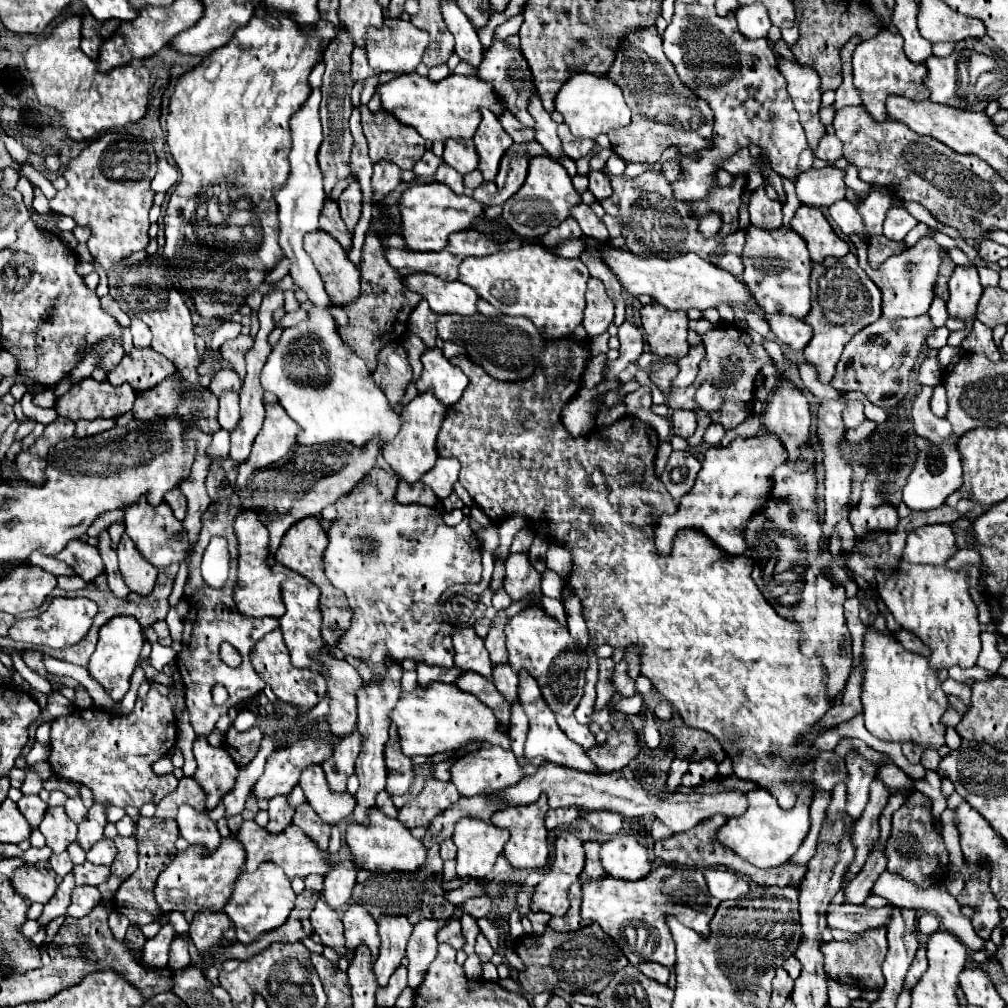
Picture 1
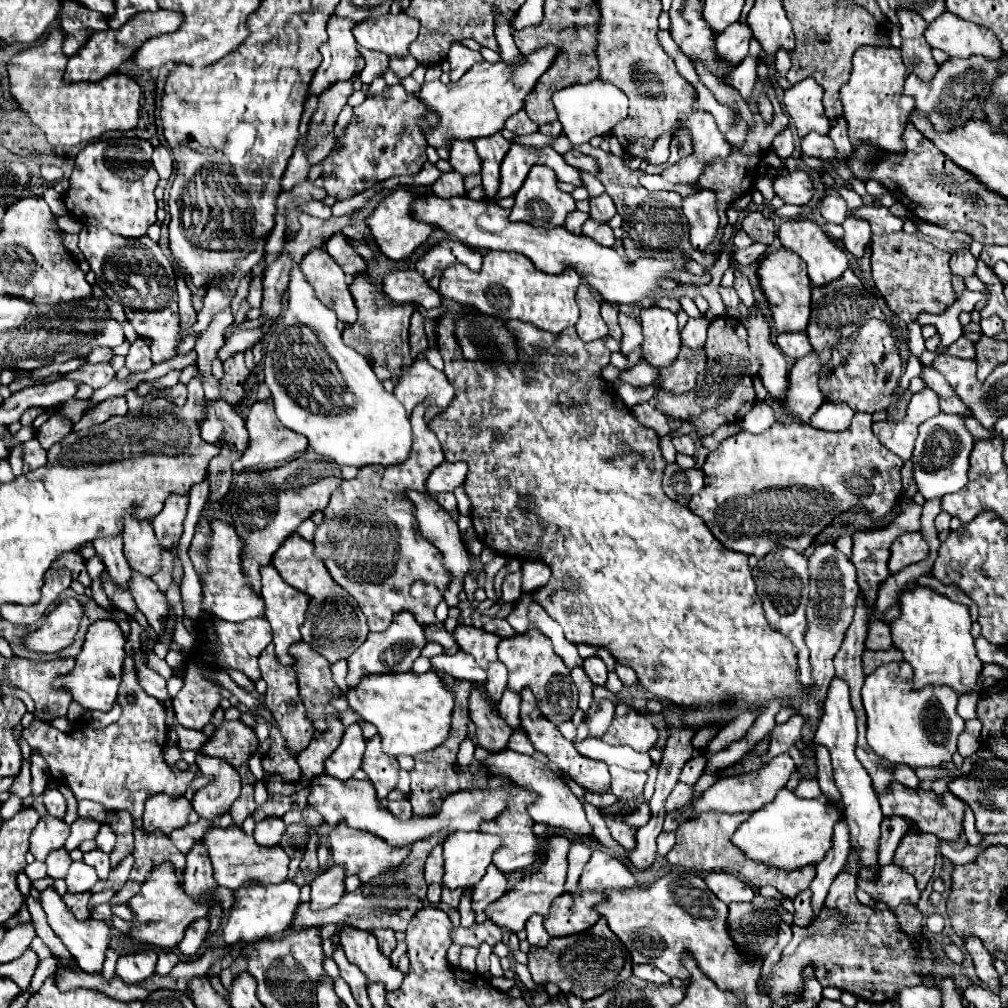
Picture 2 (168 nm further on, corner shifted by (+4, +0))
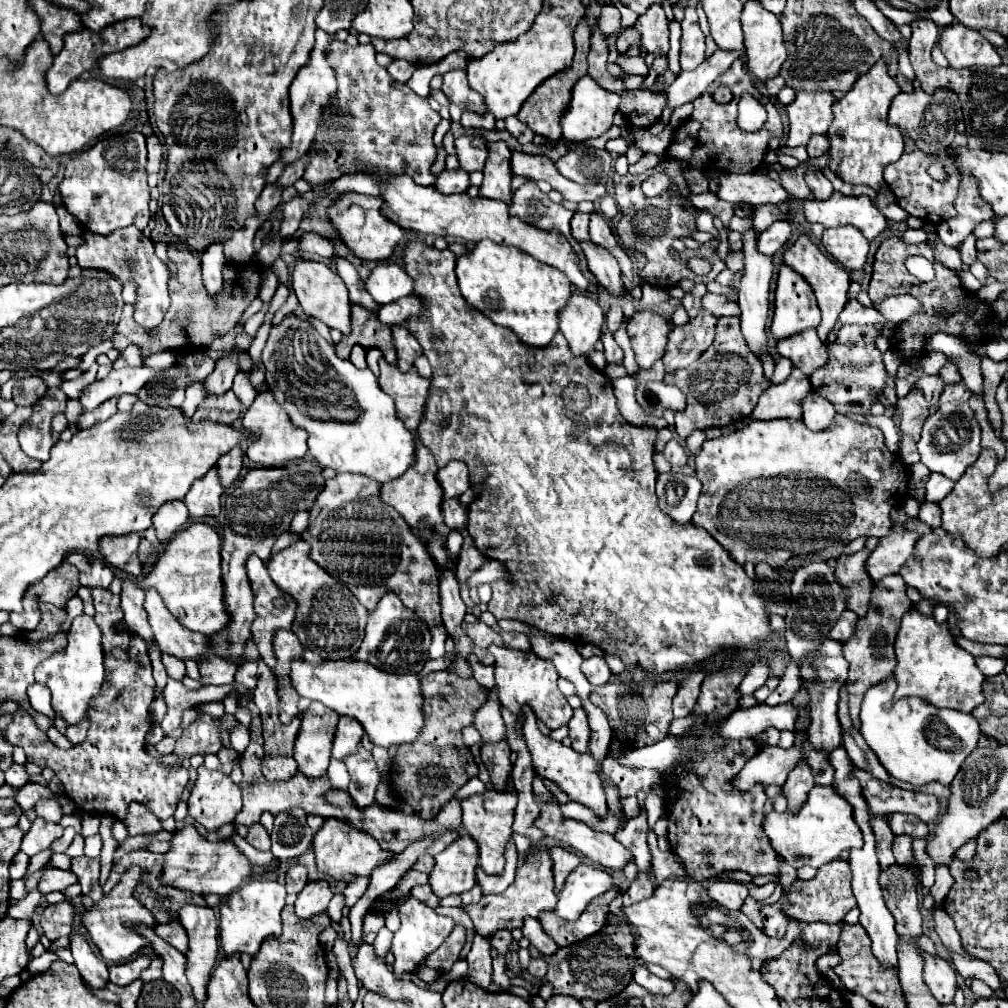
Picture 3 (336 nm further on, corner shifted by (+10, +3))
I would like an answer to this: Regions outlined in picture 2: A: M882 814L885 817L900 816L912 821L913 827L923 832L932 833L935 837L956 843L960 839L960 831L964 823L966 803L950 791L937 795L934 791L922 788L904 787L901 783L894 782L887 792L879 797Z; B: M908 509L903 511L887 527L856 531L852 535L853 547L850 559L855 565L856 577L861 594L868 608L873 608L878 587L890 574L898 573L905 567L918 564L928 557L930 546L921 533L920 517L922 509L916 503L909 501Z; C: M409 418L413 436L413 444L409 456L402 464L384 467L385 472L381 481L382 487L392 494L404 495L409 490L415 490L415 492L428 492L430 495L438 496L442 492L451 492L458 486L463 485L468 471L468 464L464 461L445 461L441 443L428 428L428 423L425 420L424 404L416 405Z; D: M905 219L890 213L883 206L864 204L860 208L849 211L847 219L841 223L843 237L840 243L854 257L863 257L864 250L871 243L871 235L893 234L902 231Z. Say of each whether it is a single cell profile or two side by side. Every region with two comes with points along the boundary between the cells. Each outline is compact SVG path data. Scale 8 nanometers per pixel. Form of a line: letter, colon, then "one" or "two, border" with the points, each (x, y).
A: one
B: two, border (919, 530), (904, 532), (891, 543), (889, 557), (886, 561), (890, 573)
C: two, border (444, 459), (427, 476), (424, 482), (426, 491)
D: two, border (849, 216), (860, 216), (865, 219), (869, 223), (872, 234)

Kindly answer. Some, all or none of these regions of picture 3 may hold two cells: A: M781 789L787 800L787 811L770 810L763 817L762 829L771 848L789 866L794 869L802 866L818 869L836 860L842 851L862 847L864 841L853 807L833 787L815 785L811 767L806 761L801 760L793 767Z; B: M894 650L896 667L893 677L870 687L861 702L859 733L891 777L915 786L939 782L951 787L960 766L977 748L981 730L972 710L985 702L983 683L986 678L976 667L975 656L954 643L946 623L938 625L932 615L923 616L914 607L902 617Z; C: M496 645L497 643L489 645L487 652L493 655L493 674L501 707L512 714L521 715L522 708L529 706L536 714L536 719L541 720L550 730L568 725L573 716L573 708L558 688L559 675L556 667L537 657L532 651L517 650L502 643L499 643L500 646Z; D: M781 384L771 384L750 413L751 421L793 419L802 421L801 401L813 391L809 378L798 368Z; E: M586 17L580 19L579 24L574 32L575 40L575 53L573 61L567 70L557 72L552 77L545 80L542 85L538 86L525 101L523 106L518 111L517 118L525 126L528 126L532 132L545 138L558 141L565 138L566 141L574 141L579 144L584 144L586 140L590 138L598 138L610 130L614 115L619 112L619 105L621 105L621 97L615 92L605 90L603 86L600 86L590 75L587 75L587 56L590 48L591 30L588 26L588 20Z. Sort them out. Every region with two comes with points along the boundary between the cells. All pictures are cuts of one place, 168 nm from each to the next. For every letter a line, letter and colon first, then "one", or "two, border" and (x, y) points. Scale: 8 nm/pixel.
A: two, border (814, 784), (799, 809), (787, 811)
B: two, border (893, 676), (896, 688), (892, 696), (895, 699), (917, 696), (938, 708), (971, 713)
C: one
D: one
E: two, border (586, 75), (582, 75), (573, 85), (568, 104), (560, 115), (560, 132), (563, 136)

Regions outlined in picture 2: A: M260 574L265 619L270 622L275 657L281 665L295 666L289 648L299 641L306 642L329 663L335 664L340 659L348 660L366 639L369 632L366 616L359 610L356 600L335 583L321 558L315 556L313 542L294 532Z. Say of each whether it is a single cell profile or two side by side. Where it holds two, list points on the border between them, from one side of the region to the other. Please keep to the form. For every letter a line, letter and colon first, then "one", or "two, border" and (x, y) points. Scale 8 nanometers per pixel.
A: two, border (271, 564), (283, 580), (298, 588), (309, 597), (303, 623), (299, 629), (303, 640)

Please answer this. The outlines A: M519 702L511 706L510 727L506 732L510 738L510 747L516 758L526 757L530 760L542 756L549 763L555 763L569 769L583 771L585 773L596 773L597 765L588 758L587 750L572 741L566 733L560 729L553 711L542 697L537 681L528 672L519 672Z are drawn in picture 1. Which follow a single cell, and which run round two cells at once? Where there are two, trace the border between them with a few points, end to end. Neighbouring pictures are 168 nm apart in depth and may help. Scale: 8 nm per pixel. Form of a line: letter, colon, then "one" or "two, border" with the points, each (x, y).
A: two, border (519, 702), (528, 719), (528, 730), (524, 742), (525, 756)

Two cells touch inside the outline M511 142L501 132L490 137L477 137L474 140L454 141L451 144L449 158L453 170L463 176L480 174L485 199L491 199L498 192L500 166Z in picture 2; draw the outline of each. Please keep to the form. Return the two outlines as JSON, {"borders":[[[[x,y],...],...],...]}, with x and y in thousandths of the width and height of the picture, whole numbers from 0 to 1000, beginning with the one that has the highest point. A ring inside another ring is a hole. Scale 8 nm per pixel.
{"borders":[[[[497,131],[486,136],[473,136],[467,139],[477,160],[476,174],[479,178],[478,186],[482,191],[481,197],[487,197],[494,190],[496,182],[496,165],[507,141],[501,138]]],[[[467,139],[450,140],[447,143],[445,157],[449,169],[457,172],[459,175],[476,173],[477,160],[474,156],[472,147]]]]}

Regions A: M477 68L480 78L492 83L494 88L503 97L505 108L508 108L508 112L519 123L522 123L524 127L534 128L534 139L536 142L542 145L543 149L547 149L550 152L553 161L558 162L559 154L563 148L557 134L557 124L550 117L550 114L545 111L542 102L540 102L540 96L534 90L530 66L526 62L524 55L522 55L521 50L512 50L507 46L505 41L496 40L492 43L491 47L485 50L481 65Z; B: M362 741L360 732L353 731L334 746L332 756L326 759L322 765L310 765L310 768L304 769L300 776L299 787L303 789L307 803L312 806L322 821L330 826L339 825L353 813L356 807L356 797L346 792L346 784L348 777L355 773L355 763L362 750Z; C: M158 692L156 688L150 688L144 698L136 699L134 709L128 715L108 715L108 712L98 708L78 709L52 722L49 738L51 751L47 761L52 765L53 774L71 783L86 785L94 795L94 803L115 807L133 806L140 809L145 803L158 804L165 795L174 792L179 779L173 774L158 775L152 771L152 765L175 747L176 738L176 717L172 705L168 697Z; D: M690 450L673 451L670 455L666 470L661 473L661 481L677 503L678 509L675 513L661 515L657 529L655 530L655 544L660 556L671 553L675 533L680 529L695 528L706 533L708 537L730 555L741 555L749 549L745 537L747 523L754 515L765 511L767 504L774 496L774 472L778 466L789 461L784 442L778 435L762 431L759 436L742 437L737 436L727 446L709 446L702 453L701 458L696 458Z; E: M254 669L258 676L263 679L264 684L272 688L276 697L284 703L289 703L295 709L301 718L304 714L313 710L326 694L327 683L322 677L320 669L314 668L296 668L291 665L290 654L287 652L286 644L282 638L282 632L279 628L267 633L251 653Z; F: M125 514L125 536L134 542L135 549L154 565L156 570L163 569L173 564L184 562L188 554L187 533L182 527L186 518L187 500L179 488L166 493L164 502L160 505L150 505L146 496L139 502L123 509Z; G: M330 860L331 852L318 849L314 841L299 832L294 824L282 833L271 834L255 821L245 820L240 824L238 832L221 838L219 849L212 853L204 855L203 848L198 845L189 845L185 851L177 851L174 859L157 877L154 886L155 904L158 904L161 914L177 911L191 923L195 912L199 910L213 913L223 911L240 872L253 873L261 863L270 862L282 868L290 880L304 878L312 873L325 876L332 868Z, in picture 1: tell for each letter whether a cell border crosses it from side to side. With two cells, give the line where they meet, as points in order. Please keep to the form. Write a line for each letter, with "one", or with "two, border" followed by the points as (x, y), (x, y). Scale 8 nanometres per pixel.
A: two, border (533, 88), (526, 102), (527, 112), (534, 120), (533, 127)
B: two, border (321, 765), (328, 786), (334, 791), (345, 791)
C: one
D: two, border (700, 458), (701, 467), (695, 476), (692, 488), (677, 503)
E: one
F: two, border (164, 502), (169, 507), (170, 512), (181, 522)
G: two, border (235, 834), (235, 838), (245, 853), (245, 860), (242, 863), (241, 871)

